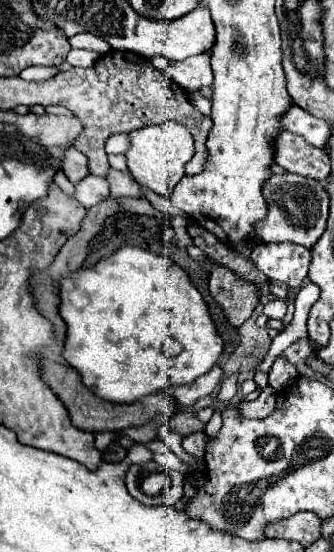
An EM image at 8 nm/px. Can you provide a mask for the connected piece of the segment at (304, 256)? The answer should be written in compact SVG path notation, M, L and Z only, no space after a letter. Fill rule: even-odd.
M261 243L251 251L251 261L271 281L299 289L309 271L311 251L293 243Z

